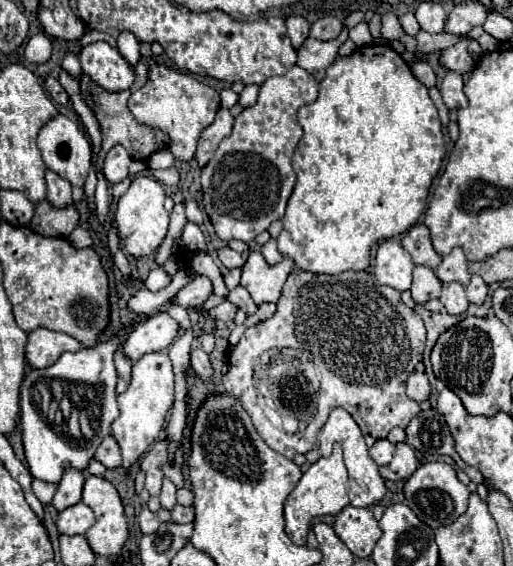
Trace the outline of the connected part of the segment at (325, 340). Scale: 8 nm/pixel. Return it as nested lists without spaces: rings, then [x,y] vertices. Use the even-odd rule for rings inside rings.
[[[295,270],[293,274],[289,274],[289,278],[287,278],[287,282],[285,282],[285,286],[283,286],[281,298],[279,298],[279,302],[277,302],[277,312],[275,312],[271,318],[267,318],[267,320],[263,320],[263,322],[259,322],[259,324],[255,324],[255,326],[251,326],[251,328],[247,328],[245,334],[241,336],[239,344],[231,350],[231,354],[229,354],[229,370],[227,370],[227,374],[223,376],[223,386],[225,386],[225,392],[227,392],[227,394],[237,396],[237,398],[241,400],[243,408],[251,414],[253,424],[255,424],[257,432],[261,434],[261,438],[263,438],[275,452],[279,452],[279,454],[283,454],[285,458],[293,460],[297,454],[307,454],[309,450],[315,448],[317,434],[319,434],[319,430],[323,428],[323,424],[325,424],[329,412],[331,412],[335,406],[341,406],[341,408],[345,408],[347,412],[351,412],[351,416],[355,416],[355,422],[359,424],[361,432],[363,432],[363,434],[371,434],[371,436],[377,438],[377,440],[379,440],[379,438],[385,438],[385,436],[389,434],[389,430],[395,428],[395,426],[407,428],[407,424],[411,422],[411,418],[415,418],[415,416],[421,412],[421,408],[419,408],[419,404],[417,404],[415,400],[409,400],[409,398],[405,396],[405,380],[407,380],[409,374],[415,370],[415,366],[421,362],[423,348],[425,348],[425,326],[423,326],[421,316],[419,316],[415,310],[407,308],[407,306],[401,302],[401,292],[399,292],[399,290],[393,290],[393,288],[389,288],[389,286],[379,284],[373,274],[347,270],[347,272],[337,274],[337,276],[323,276],[323,274],[319,276],[319,274]],[[323,360],[341,360],[341,376],[335,374]]]

